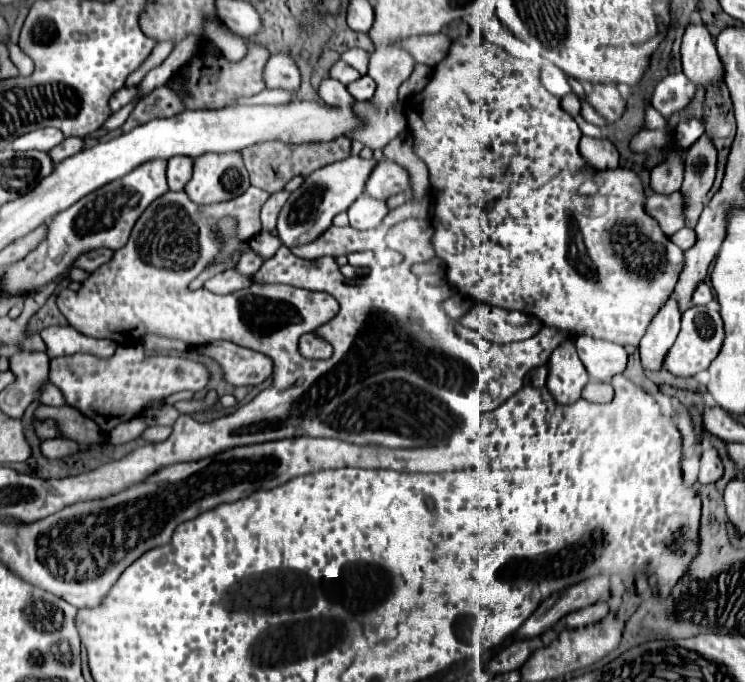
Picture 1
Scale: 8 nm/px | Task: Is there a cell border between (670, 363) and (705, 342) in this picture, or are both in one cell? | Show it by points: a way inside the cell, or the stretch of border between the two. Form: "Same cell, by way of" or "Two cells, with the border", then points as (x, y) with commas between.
Same cell, by way of (689, 354)

